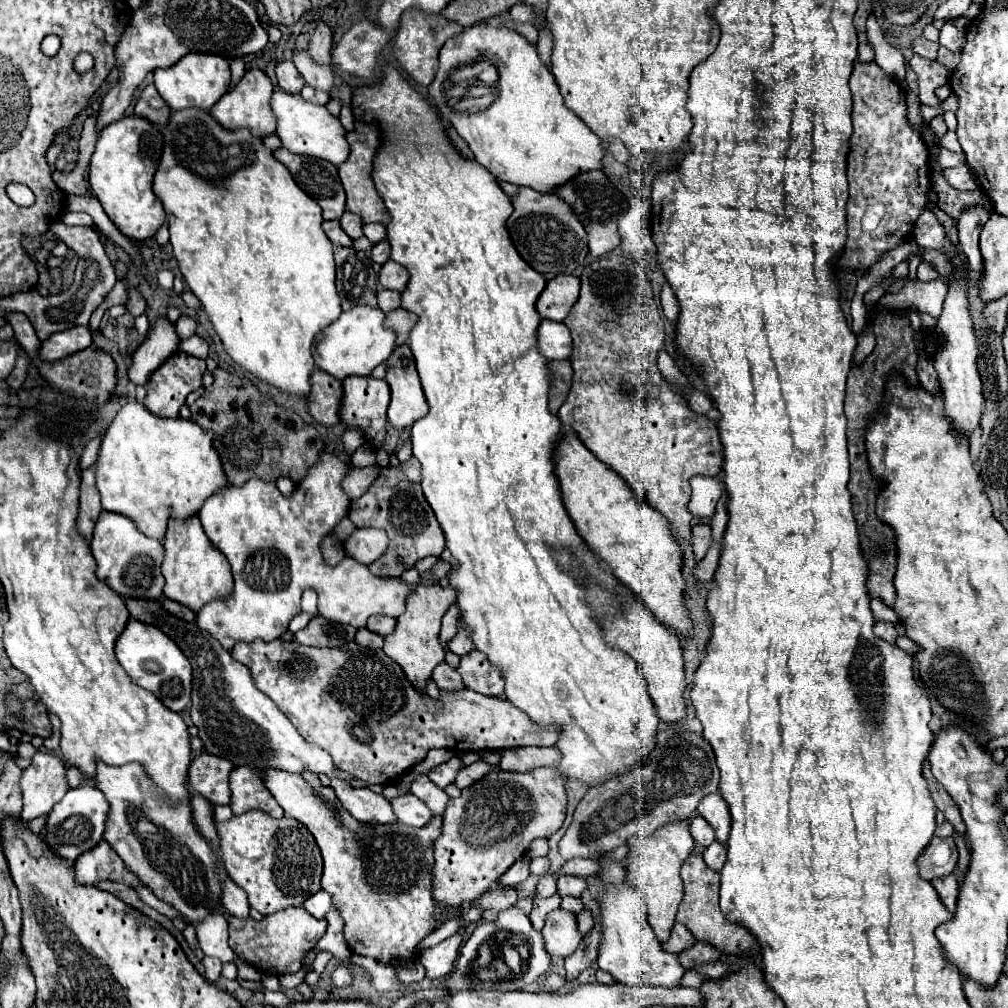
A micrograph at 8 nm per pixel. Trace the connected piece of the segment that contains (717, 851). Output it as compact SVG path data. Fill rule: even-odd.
M713 842L711 846L705 848L703 858L705 858L705 864L707 864L711 870L719 872L721 866L723 866L723 862L725 862L725 846L719 844L719 842Z

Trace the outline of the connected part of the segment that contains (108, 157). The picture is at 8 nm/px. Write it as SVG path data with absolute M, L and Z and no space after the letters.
M137 116L121 118L119 122L109 124L99 134L99 140L95 144L89 166L91 190L117 230L129 240L143 242L147 238L153 238L155 232L165 224L163 206L151 188L161 150L163 136L159 128Z

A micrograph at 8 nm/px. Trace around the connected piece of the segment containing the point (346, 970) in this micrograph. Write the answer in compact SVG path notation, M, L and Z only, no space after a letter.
M338 966L338 968L332 974L332 979L334 985L338 988L349 986L353 980L353 973L350 967L347 966Z

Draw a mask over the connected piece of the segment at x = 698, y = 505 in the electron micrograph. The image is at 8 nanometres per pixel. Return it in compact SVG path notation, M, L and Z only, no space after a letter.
M693 476L691 488L693 488L693 494L689 500L689 512L697 518L711 518L723 494L723 482L719 478Z

